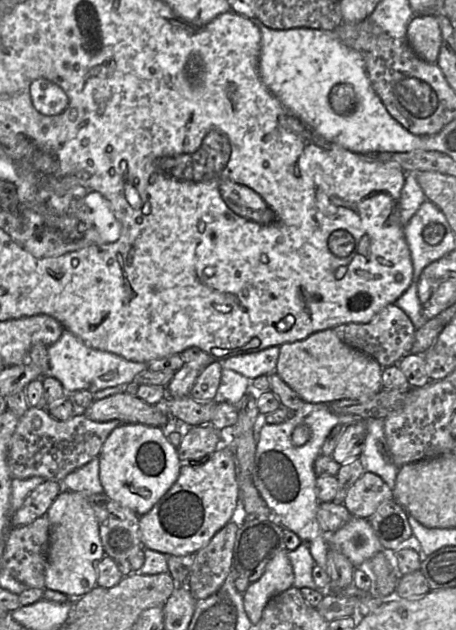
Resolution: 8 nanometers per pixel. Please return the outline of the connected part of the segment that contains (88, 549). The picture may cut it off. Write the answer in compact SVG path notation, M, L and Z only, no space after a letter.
M62 490L46 516L49 521L49 551L45 587L78 599L98 586L98 564L105 556L96 515L85 495Z

